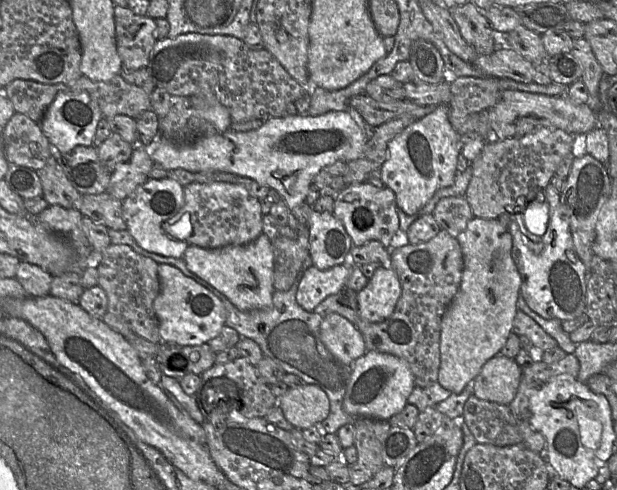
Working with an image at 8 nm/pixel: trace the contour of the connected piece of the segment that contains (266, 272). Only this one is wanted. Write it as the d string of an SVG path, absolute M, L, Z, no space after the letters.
M263 233L247 245L200 248L189 245L182 260L187 268L223 293L241 311L268 308L275 292L273 287L274 251L271 240Z

